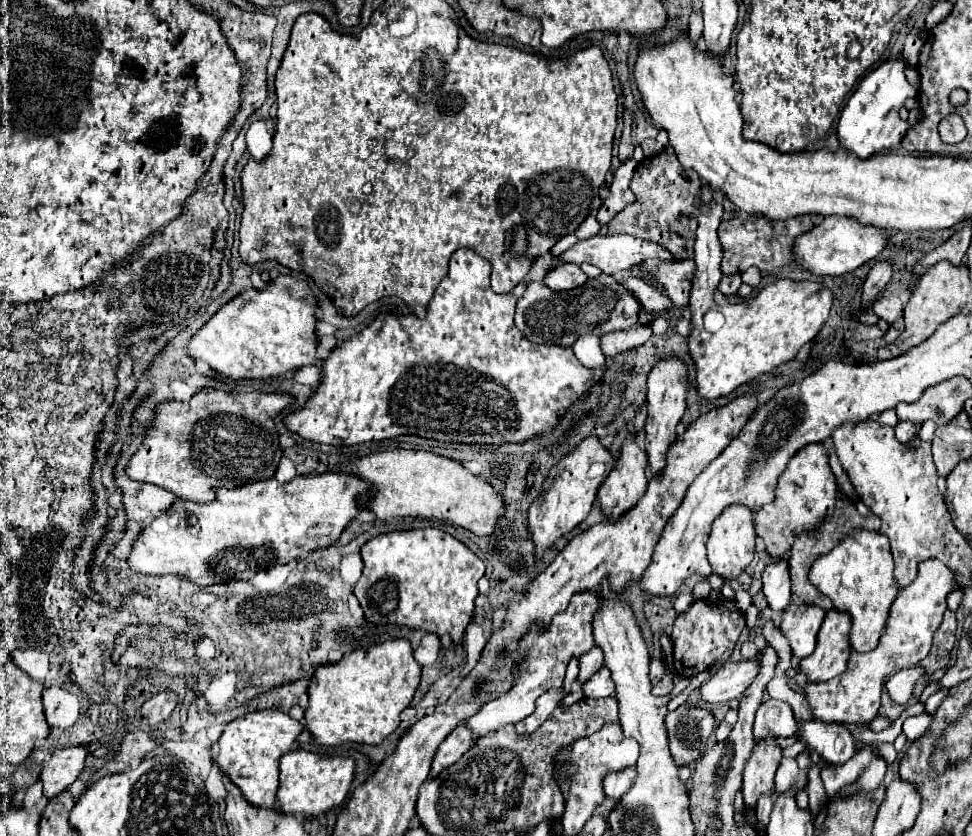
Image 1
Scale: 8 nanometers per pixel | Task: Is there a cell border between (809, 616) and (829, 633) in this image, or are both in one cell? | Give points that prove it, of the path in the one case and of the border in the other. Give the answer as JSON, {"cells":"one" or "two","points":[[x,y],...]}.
{"cells":"two","points":[[801,659],[808,657],[815,650],[817,644],[817,635],[819,629],[821,628],[821,625],[823,624],[823,621],[825,620],[826,612]]}

